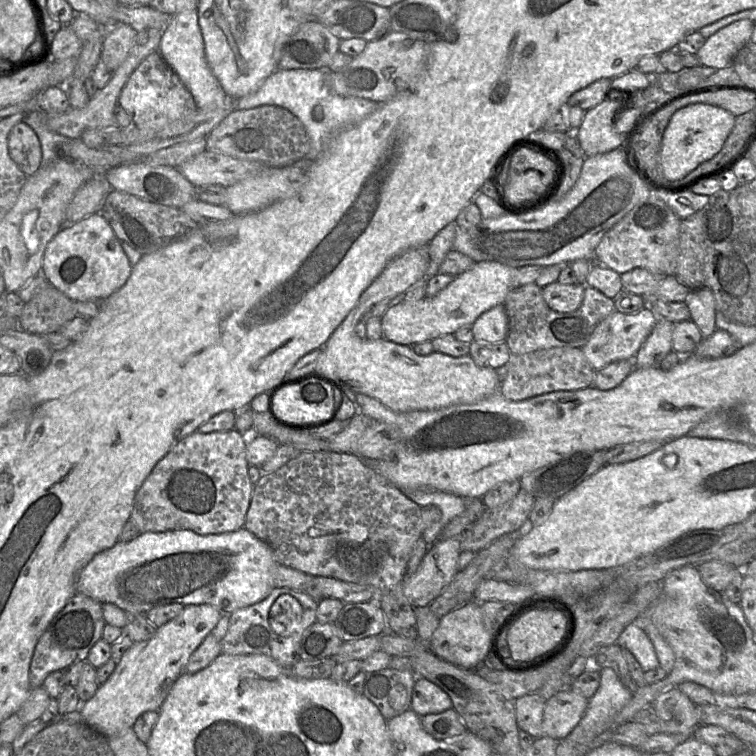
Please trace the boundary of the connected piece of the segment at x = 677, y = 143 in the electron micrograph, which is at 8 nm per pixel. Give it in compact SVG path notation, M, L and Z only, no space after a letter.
M696 103L677 111L666 127L659 151L660 165L668 184L678 184L701 163L722 148L735 123L735 116L719 106Z

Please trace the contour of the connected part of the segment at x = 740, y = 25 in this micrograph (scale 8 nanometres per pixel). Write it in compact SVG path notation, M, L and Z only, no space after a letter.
M748 19L735 21L711 35L698 50L700 65L725 68L736 54L750 42L755 23Z

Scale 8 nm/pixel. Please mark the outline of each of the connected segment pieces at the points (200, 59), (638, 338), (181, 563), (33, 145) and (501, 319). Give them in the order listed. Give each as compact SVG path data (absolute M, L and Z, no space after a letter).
M197 9L172 16L162 34L158 52L189 89L198 109L224 106L227 94L207 63Z
M645 306L633 314L614 311L597 325L581 349L595 371L612 362L633 359L658 320L659 317L651 306Z
M245 527L221 534L199 535L189 529L141 533L135 539L118 541L111 548L96 554L78 573L76 592L99 603L112 603L127 614L146 614L149 610L172 603L188 605L209 604L222 614L253 605L275 588L275 569L278 567L270 546Z
M24 121L13 126L8 137L11 159L26 175L33 175L41 166L42 151L35 131Z
M504 303L481 314L473 323L472 330L476 341L505 342L508 333L508 317Z

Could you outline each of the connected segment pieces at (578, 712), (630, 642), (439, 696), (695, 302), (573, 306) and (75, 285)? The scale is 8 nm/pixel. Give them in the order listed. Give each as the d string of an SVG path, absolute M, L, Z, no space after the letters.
M563 688L548 697L542 718L542 735L559 741L565 739L583 717L588 700L571 688Z
M638 622L626 626L617 643L621 648L631 652L644 672L659 667L654 646L647 634L638 626Z
M417 678L412 693L411 709L419 717L439 714L450 708L453 708L453 703L444 690L426 678Z
M707 287L692 290L685 302L690 310L690 319L701 331L702 340L712 335L717 330L715 298L712 291Z
M557 281L542 288L542 296L552 310L571 313L581 306L586 287L579 283L565 285Z
M94 213L64 226L51 239L44 252L41 274L73 301L102 301L127 282L132 267L108 221L101 213Z

